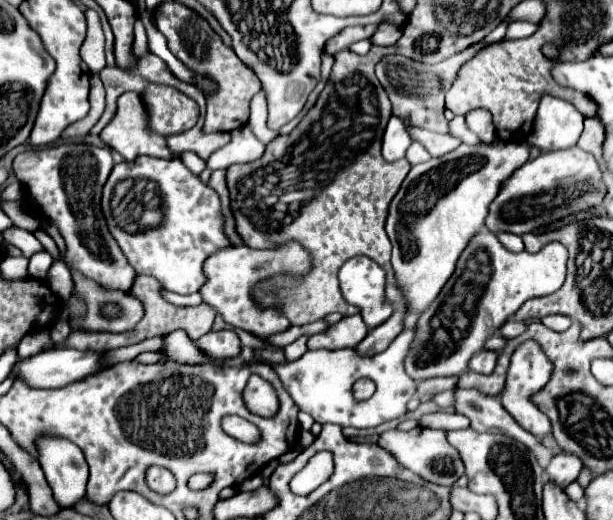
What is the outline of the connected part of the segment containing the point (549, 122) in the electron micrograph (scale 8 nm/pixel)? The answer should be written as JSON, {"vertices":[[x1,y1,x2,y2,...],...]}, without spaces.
{"vertices":[[542,94,528,144,540,152,572,148,582,134,584,116,566,100]]}

